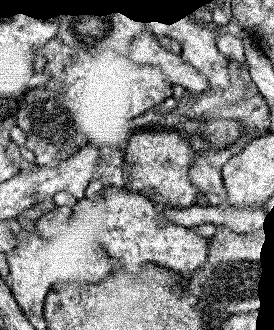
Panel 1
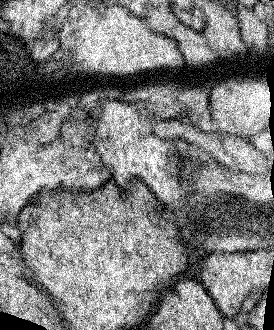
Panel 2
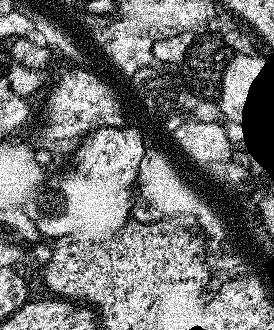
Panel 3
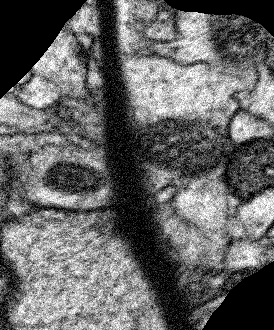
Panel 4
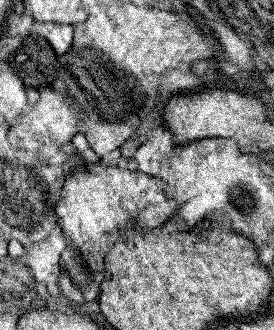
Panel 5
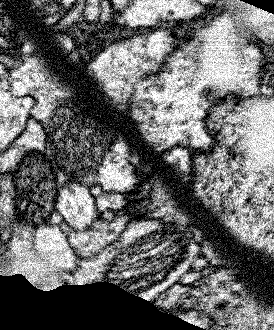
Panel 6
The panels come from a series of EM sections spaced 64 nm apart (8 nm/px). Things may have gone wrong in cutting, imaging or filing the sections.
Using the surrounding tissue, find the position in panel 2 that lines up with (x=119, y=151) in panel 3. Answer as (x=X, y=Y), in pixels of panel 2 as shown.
(x=131, y=116)

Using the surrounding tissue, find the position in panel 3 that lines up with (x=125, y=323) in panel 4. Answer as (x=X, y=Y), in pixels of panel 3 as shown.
(x=192, y=262)

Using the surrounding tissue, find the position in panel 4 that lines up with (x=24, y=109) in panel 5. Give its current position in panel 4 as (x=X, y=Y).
(x=232, y=216)

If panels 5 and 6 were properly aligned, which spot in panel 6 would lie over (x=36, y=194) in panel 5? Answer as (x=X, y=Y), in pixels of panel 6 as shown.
(x=150, y=248)

